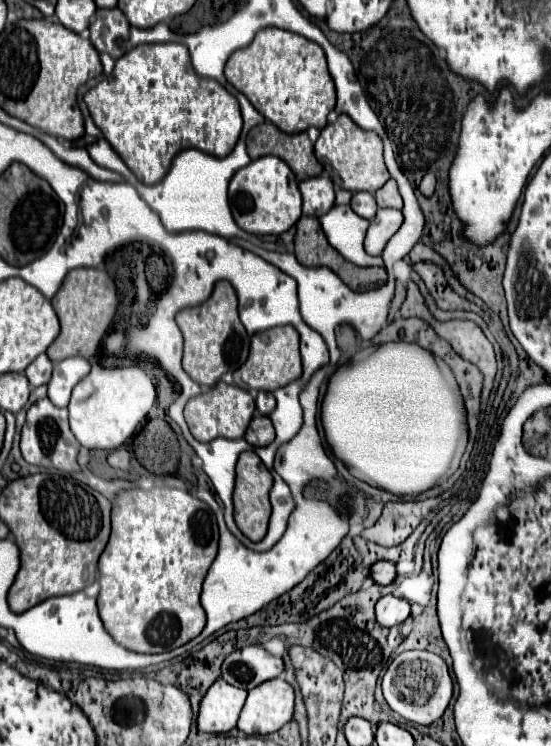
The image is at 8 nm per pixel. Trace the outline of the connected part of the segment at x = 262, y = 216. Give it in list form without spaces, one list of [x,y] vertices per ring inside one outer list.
[[[263,156],[241,168],[229,184],[235,222],[251,234],[283,234],[301,218],[299,182],[291,168],[277,156]]]

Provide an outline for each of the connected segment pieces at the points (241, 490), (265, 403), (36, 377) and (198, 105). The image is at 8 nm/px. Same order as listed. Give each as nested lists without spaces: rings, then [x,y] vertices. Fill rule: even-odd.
[[[243,452],[237,462],[237,478],[235,478],[235,492],[233,492],[233,504],[235,504],[235,522],[239,530],[251,540],[259,542],[267,534],[269,516],[271,516],[271,504],[269,504],[269,490],[273,486],[273,476],[261,462],[261,458],[255,452]]]
[[[259,392],[257,394],[257,410],[263,416],[269,416],[275,410],[275,396],[271,392]]]
[[[41,354],[27,370],[27,378],[31,382],[31,386],[41,386],[41,384],[47,384],[51,380],[51,370],[53,370],[53,364],[49,360],[47,354]]]
[[[177,42],[135,46],[115,62],[111,76],[91,88],[83,100],[97,128],[143,184],[159,182],[167,174],[171,160],[181,150],[197,148],[211,156],[227,156],[241,134],[241,112],[235,96],[219,86],[217,80],[197,76],[189,60],[187,46]]]

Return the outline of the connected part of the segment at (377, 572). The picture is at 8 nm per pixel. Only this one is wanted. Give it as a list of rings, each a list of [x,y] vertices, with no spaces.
[[[379,562],[375,564],[375,568],[371,568],[371,578],[377,582],[377,584],[391,584],[397,576],[397,570],[395,570],[395,564],[393,562]]]

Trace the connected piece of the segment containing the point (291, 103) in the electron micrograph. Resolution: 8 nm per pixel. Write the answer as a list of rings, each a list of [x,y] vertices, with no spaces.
[[[279,28],[259,30],[255,40],[231,54],[225,68],[227,82],[251,100],[251,104],[287,134],[307,128],[325,128],[327,114],[335,108],[335,84],[327,70],[327,58],[319,44]]]

